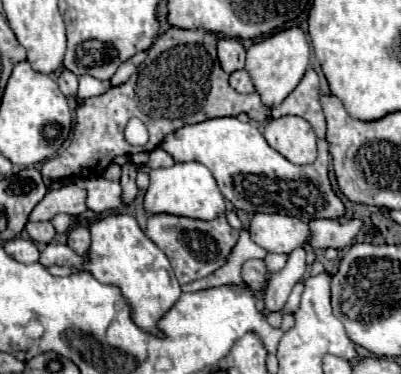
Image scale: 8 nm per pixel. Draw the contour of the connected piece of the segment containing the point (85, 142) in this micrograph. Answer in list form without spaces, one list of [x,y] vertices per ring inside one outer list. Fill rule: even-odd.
[[[171,27],[169,31],[161,33],[155,39],[155,43],[149,49],[147,59],[139,65],[139,75],[133,75],[127,83],[123,83],[119,87],[111,87],[107,93],[103,93],[99,97],[77,99],[77,117],[75,117],[77,125],[75,125],[75,131],[73,131],[71,145],[65,149],[65,153],[57,155],[57,159],[45,161],[45,165],[41,169],[45,181],[51,183],[55,179],[65,179],[65,177],[75,177],[75,175],[79,175],[79,177],[99,177],[99,175],[103,175],[103,171],[109,167],[109,163],[117,155],[153,151],[155,147],[161,145],[165,135],[169,135],[175,129],[181,129],[183,125],[189,125],[189,123],[201,123],[201,121],[215,119],[215,117],[235,117],[239,113],[247,113],[249,119],[259,121],[259,123],[269,121],[269,109],[261,103],[257,93],[241,95],[235,89],[231,89],[229,75],[221,69],[221,65],[217,61],[215,45],[217,45],[217,35],[215,33],[201,31],[201,29]],[[131,117],[139,117],[149,127],[149,143],[143,145],[143,147],[131,147],[123,137],[123,129],[125,129],[125,125]]]

